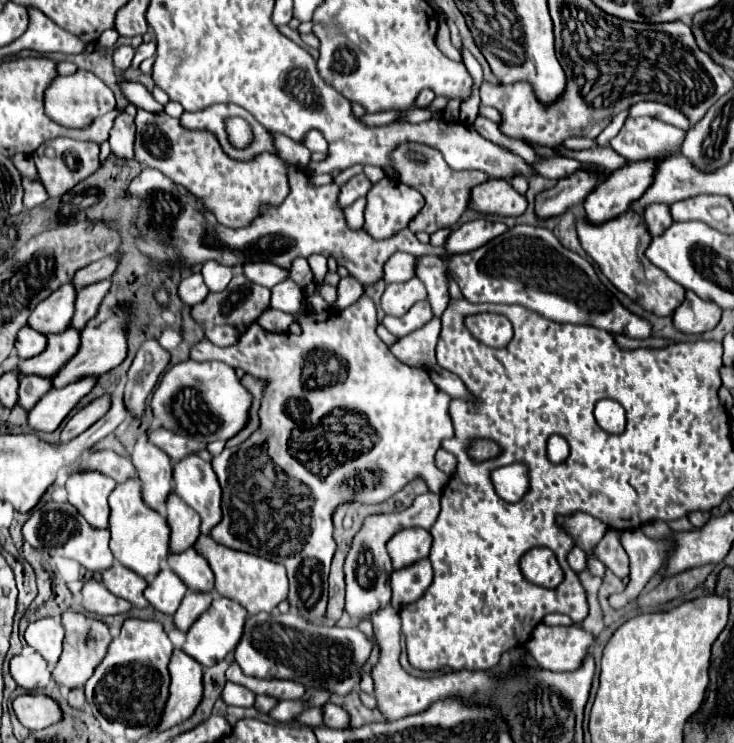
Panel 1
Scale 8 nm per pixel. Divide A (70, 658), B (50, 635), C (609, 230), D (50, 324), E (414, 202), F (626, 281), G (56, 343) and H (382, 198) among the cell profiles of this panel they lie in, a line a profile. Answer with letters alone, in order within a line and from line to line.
A
B
C F
D
E H
G

